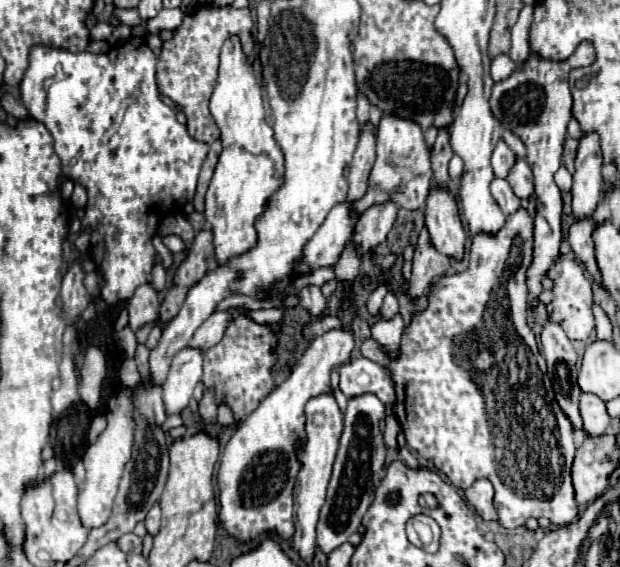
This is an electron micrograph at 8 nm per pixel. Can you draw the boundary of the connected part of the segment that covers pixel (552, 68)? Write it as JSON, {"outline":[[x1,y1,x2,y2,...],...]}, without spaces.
{"outline":[[533,54,533,66,523,66,519,72,519,88,515,82,499,82,491,92,491,110,501,120,505,128,517,134,527,146,527,160,535,174,535,196,537,196,537,216,535,216,535,250,533,264,527,270,527,286,531,294,531,304,537,304,537,294,541,292,541,280,551,264,559,256,561,244,561,192,553,182,553,174,561,166,563,144,567,136,567,122,571,118,571,92,567,84,569,68,561,62,545,60]]}

